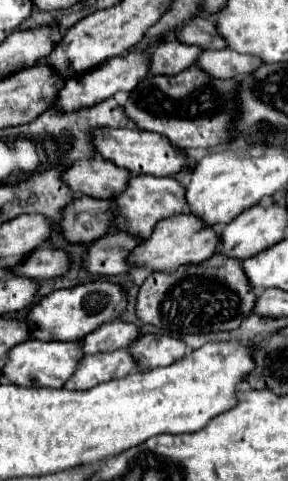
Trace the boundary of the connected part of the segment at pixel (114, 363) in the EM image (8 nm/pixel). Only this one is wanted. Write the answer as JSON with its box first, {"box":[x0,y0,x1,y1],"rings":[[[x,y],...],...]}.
{"box":[64,348,136,390],"rings":[[[122,348],[110,354],[92,354],[84,356],[78,364],[74,376],[64,384],[66,390],[90,390],[102,382],[122,378],[136,370],[134,358]]]}

